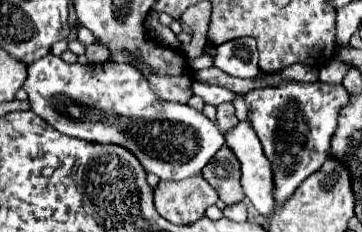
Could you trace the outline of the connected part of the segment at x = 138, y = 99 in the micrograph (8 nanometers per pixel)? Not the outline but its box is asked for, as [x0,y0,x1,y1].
[24,54,224,180]

